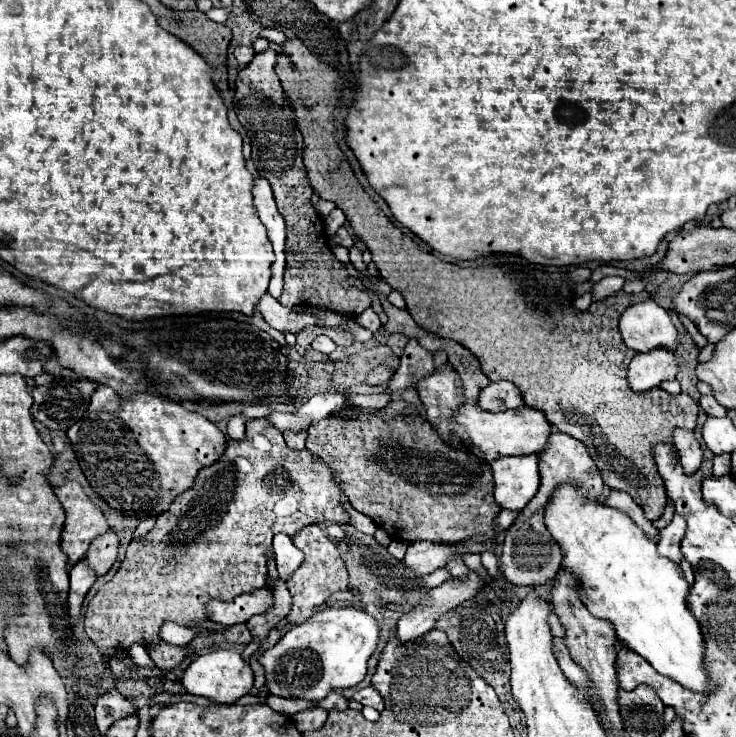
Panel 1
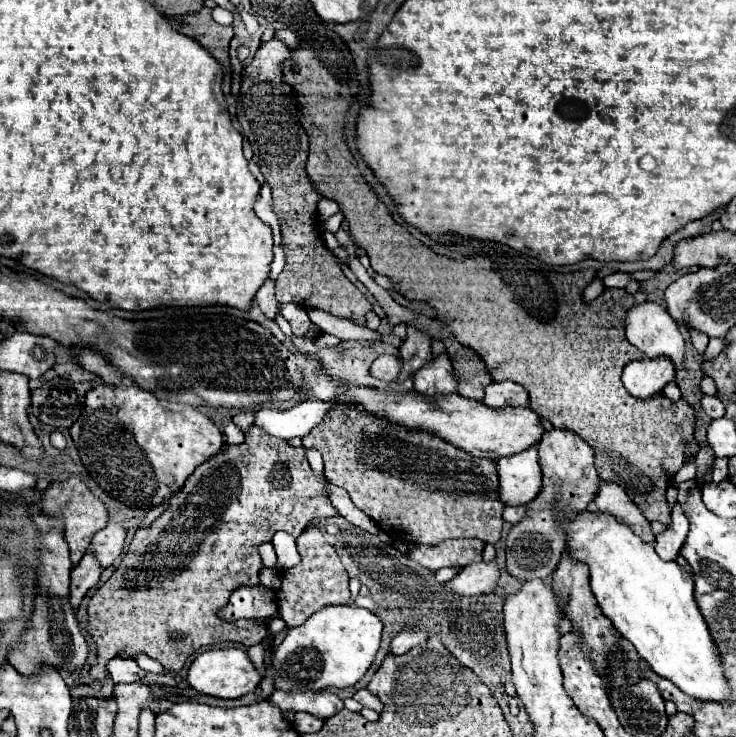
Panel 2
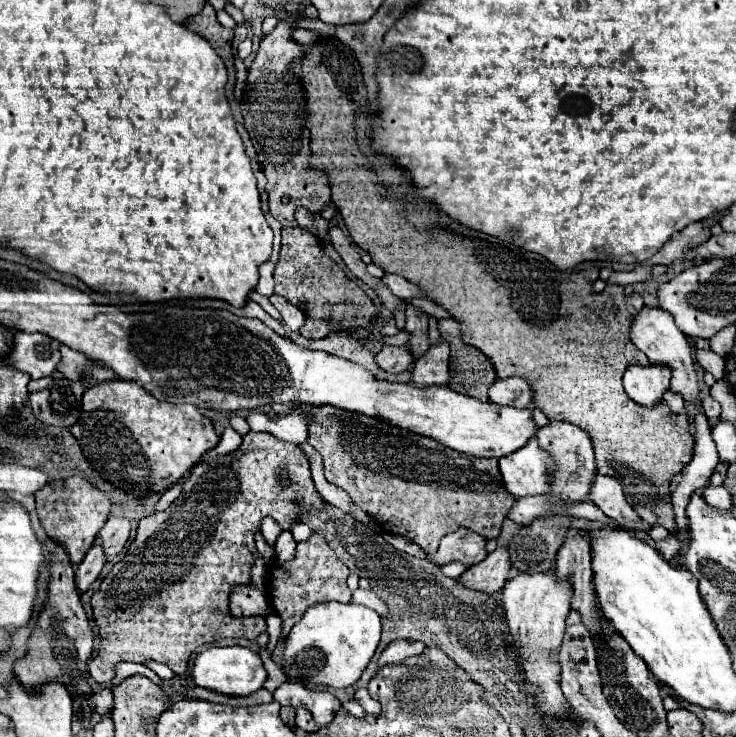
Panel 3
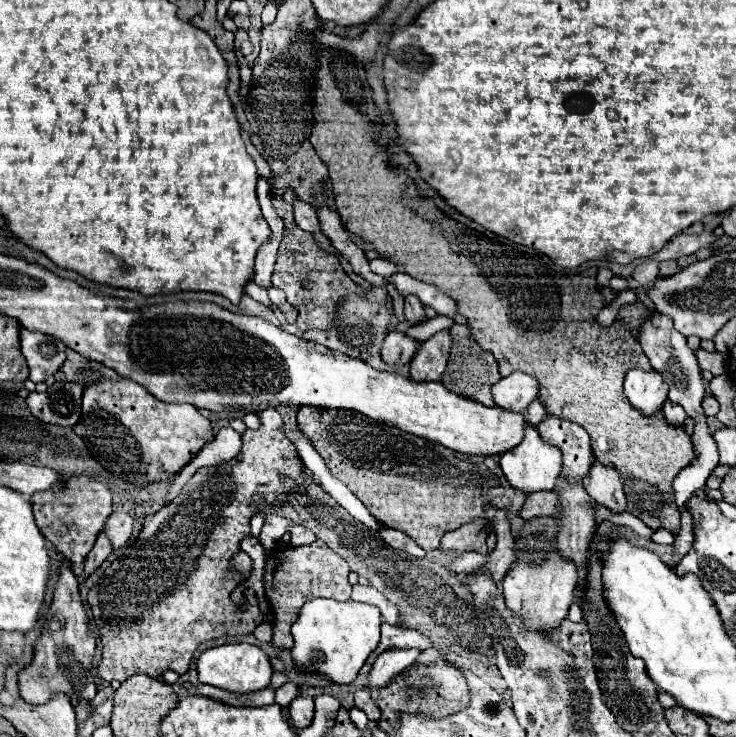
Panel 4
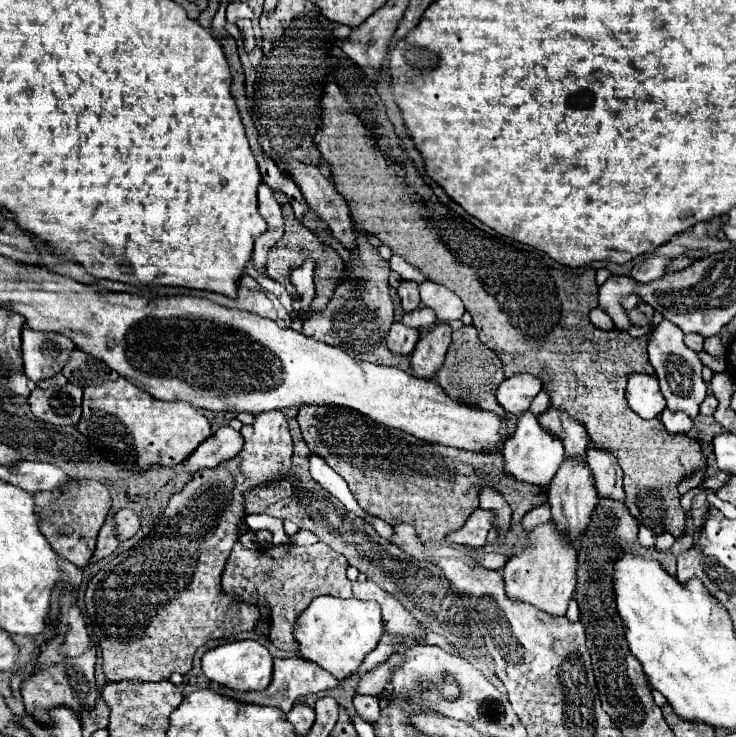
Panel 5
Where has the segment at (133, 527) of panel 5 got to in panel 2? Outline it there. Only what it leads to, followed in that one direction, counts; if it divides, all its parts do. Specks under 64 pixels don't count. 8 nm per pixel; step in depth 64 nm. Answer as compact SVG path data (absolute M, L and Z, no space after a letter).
M110 522L104 530L100 530L90 544L90 552L96 556L100 568L108 568L114 564L114 560L120 556L124 546L126 530L114 522Z

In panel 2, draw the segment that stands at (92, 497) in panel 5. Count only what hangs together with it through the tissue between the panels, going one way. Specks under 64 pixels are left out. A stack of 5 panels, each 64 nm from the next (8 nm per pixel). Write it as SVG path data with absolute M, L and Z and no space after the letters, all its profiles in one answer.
M68 478L64 482L54 482L44 490L44 502L42 502L44 512L50 516L58 516L64 520L64 538L70 548L70 558L72 564L78 564L82 556L88 552L88 546L92 542L92 536L106 528L108 524L108 512L104 504L86 488L86 484L80 478Z

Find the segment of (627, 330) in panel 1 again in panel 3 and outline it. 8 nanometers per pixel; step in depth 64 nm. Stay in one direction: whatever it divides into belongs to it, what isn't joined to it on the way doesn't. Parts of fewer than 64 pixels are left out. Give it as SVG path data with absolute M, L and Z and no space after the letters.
M644 306L632 320L630 340L636 348L640 348L648 356L650 364L666 364L674 370L670 388L676 394L680 394L686 402L696 400L700 388L698 388L698 380L696 380L696 372L694 372L694 360L692 360L692 354L690 354L690 346L686 342L686 336L676 328L674 318L666 310Z

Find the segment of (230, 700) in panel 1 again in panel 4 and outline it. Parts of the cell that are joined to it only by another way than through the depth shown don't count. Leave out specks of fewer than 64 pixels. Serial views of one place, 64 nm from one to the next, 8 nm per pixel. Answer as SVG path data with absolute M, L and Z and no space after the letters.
M224 644L224 646L208 648L200 654L196 662L196 670L198 670L198 680L202 684L210 684L210 686L216 686L228 692L240 692L240 694L266 688L272 676L272 666L268 656L252 644Z

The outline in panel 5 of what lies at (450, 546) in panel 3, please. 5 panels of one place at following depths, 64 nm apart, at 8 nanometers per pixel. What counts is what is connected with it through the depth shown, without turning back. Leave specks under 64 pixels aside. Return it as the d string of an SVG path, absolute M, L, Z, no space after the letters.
M476 510L458 532L454 534L450 532L446 538L452 544L480 550L486 546L486 534L490 528L492 528L492 516L486 510Z

